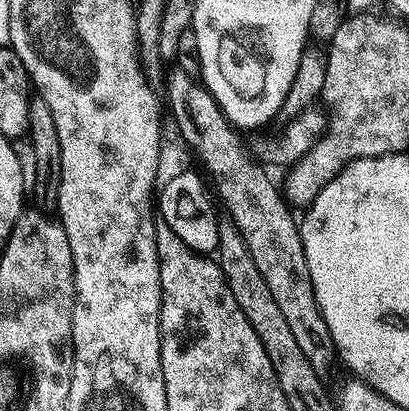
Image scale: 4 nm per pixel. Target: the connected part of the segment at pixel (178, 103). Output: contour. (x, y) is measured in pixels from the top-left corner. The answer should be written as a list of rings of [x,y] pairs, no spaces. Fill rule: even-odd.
[[[177,66],[171,67],[166,73],[165,92],[165,103],[166,100],[170,103],[169,115],[170,112],[174,115],[174,124],[178,127],[179,134],[186,139],[188,147],[194,148],[210,171],[209,179],[213,189],[217,197],[226,203],[225,215],[230,216],[236,226],[240,226],[240,234],[244,234],[244,242],[248,242],[248,254],[252,254],[260,274],[264,274],[264,282],[268,282],[268,290],[272,290],[272,298],[287,319],[300,350],[306,355],[312,368],[319,375],[325,375],[327,368],[332,362],[335,363],[336,350],[328,324],[316,302],[315,291],[312,290],[312,278],[308,274],[308,262],[304,258],[302,230],[299,221],[294,221],[294,216],[290,213],[291,205],[283,189],[278,189],[273,178],[250,157],[250,152],[242,141],[243,133],[223,114],[216,98],[212,98],[212,94],[197,75],[186,73]]]

